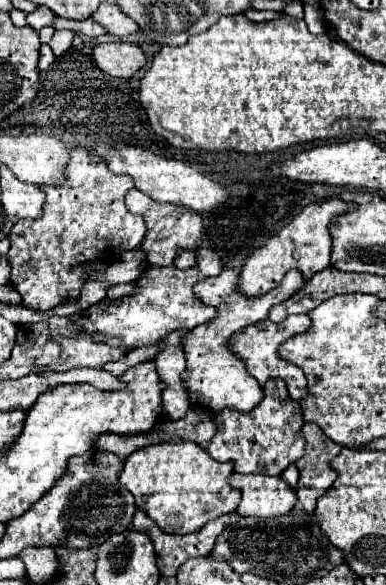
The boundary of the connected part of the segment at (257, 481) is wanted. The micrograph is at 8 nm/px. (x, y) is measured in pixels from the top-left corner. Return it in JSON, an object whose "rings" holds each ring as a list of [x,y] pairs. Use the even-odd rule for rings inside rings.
{"rings":[[[233,473],[229,483],[243,493],[237,507],[237,513],[243,517],[279,517],[289,513],[297,503],[295,491],[281,477]]]}

